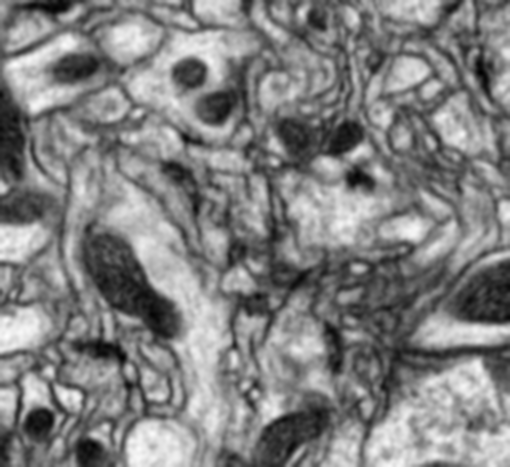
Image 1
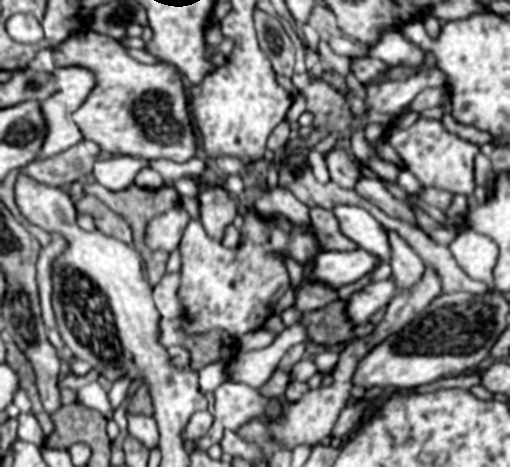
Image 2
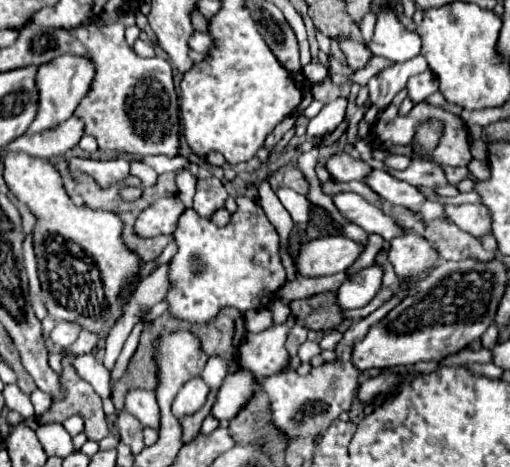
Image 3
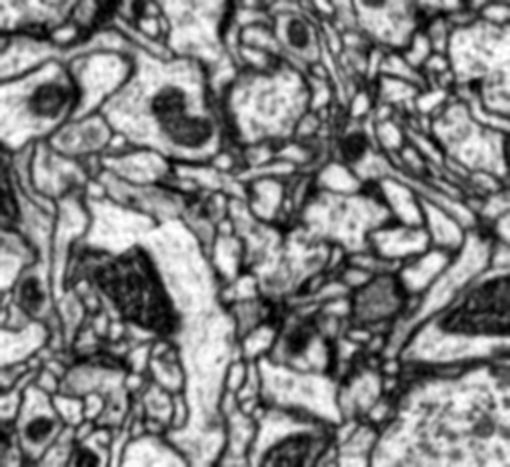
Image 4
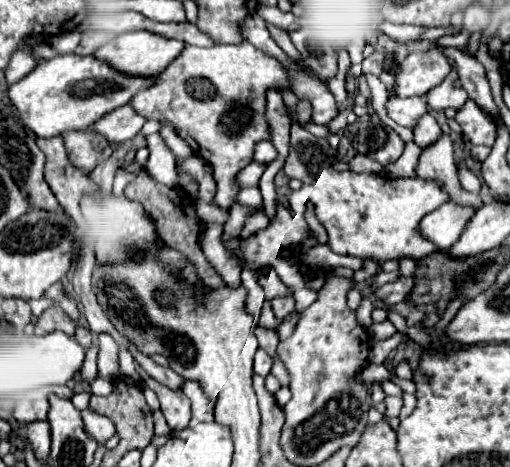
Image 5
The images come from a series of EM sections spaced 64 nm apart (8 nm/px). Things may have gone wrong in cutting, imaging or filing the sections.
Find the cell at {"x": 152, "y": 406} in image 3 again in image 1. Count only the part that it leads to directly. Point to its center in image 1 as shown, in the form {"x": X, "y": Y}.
{"x": 160, "y": 357}

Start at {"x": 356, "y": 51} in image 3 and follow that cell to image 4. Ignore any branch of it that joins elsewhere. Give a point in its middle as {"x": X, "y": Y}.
{"x": 395, "y": 65}

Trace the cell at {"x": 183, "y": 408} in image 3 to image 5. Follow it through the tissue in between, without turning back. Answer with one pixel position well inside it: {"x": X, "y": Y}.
{"x": 262, "y": 365}

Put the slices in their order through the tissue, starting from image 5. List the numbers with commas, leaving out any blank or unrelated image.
5, 1, 4, 2, 3

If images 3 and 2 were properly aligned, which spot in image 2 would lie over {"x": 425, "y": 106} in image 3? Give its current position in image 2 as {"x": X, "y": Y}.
{"x": 437, "y": 120}

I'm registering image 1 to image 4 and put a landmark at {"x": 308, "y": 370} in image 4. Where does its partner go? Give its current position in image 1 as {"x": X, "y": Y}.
{"x": 304, "y": 356}

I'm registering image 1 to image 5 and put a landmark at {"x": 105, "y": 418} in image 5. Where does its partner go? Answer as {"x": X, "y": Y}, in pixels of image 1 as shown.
{"x": 77, "y": 389}

